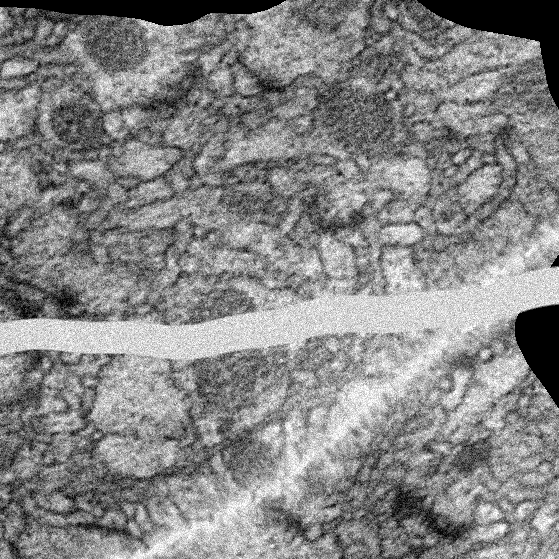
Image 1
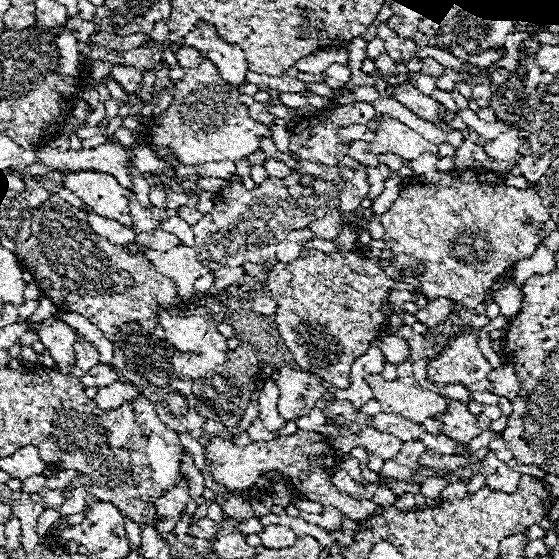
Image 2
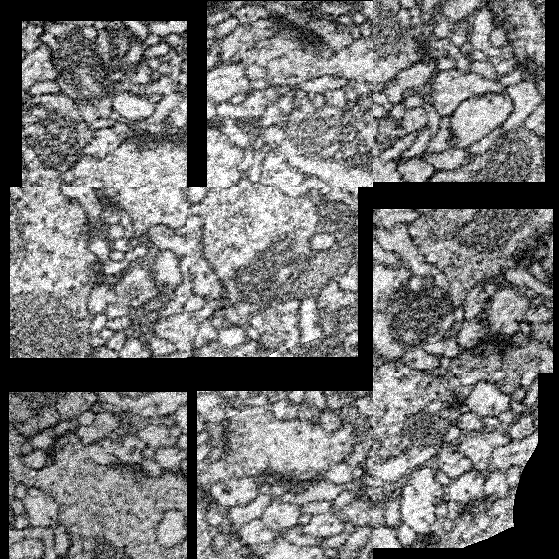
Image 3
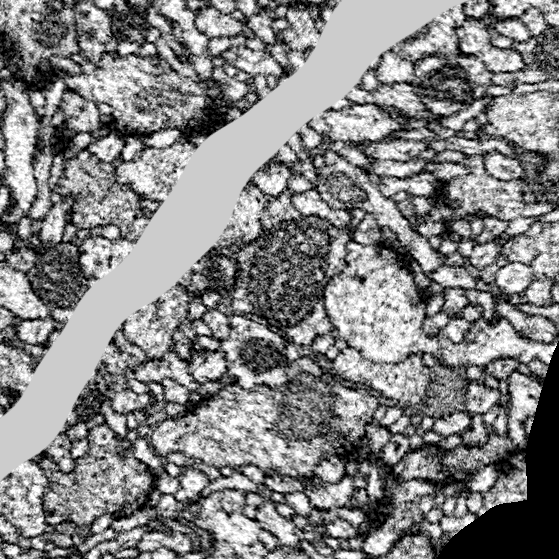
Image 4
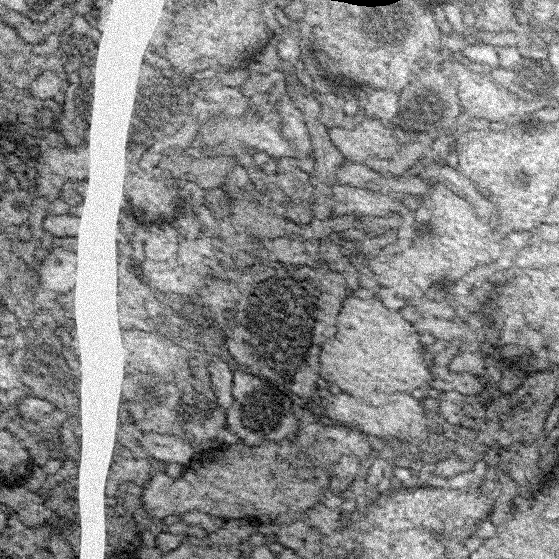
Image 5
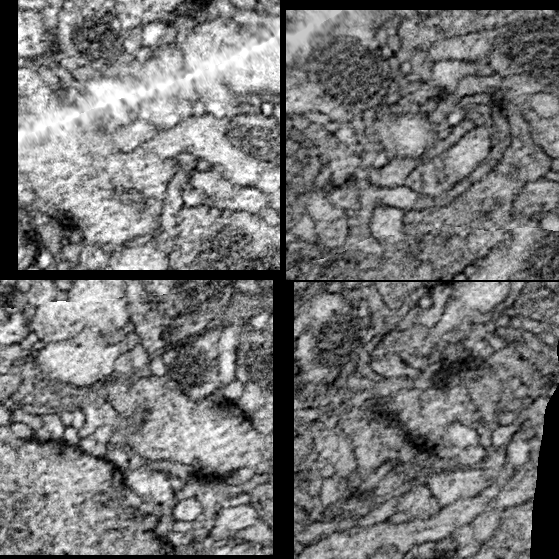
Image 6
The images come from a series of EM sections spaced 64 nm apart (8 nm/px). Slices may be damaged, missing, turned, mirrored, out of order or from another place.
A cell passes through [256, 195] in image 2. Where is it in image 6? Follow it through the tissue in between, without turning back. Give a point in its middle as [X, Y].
[243, 147]

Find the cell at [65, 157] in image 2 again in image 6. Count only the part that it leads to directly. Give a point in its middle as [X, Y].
[404, 136]

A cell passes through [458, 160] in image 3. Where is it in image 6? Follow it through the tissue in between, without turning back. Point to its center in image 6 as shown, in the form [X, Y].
[402, 197]

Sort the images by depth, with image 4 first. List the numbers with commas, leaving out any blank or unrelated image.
4, 5, 1, 6, 3, 2

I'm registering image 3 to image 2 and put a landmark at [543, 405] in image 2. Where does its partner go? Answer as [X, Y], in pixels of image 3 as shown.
[59, 324]

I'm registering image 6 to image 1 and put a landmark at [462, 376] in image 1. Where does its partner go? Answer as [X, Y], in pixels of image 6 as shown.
[443, 293]

